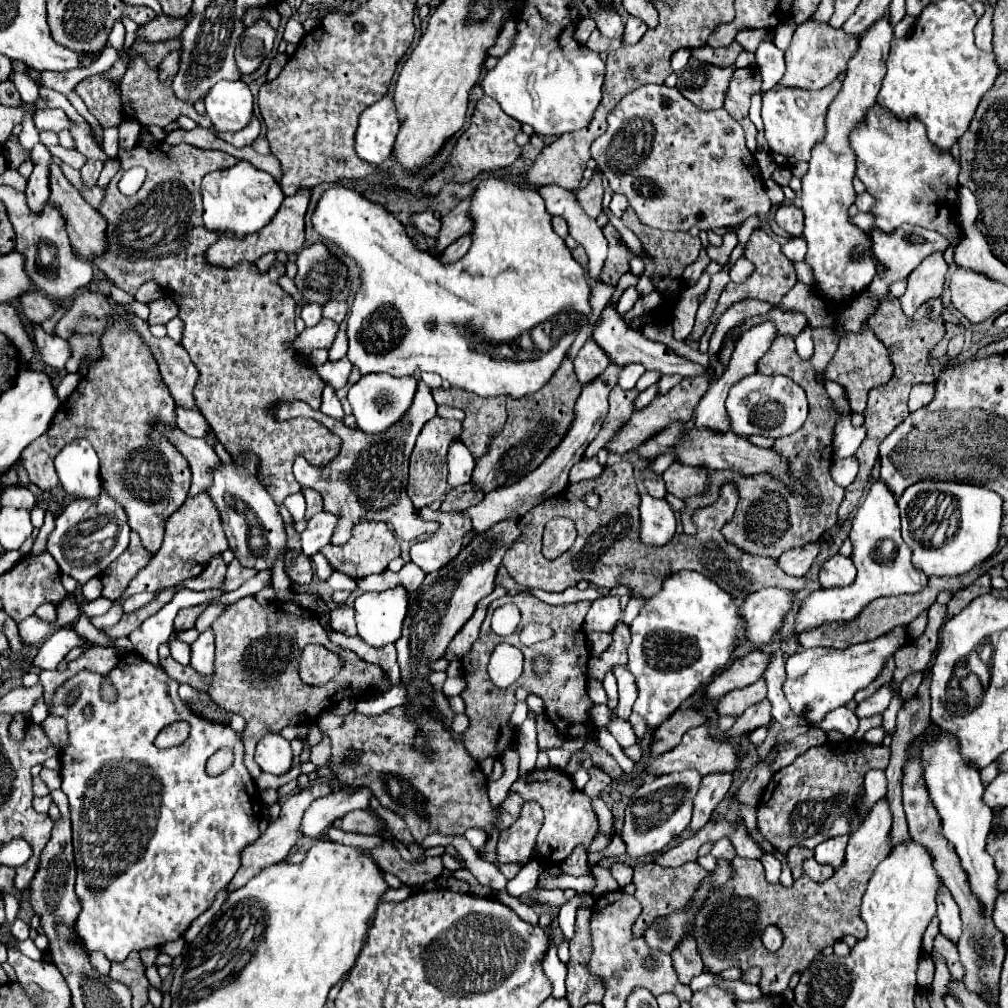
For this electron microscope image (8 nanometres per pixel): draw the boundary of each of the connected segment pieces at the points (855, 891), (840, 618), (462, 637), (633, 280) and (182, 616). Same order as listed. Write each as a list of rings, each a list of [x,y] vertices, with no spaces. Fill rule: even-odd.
[[[882,798],[874,804],[862,826],[850,836],[842,866],[836,868],[826,882],[814,882],[812,878],[802,876],[790,888],[768,884],[760,860],[736,856],[732,860],[734,876],[724,886],[710,890],[702,904],[702,938],[696,938],[696,944],[710,972],[718,974],[732,966],[740,970],[758,966],[762,970],[762,992],[782,994],[788,988],[792,974],[806,970],[826,946],[832,946],[846,934],[864,938],[866,926],[860,918],[860,900],[876,866],[890,854],[890,826],[888,802]],[[768,926],[778,926],[784,934],[784,944],[776,952],[770,952],[762,944],[762,932]]]
[[[876,480],[864,502],[860,504],[852,528],[850,528],[850,540],[852,540],[852,554],[850,560],[854,562],[858,576],[852,586],[848,588],[830,588],[830,590],[816,590],[808,598],[800,602],[796,622],[792,626],[794,634],[802,634],[808,630],[814,630],[822,626],[824,622],[852,622],[856,620],[866,604],[870,604],[876,598],[884,596],[900,596],[900,594],[916,594],[928,584],[928,576],[920,570],[916,570],[910,562],[910,548],[904,544],[900,536],[900,510],[896,506],[894,494],[886,486],[884,480]],[[882,540],[894,540],[896,542],[896,556],[890,562],[878,562],[874,558],[874,548]]]
[[[496,586],[494,592],[486,598],[482,598],[476,606],[476,612],[472,614],[472,618],[462,626],[462,630],[452,638],[448,650],[446,650],[446,658],[448,660],[458,660],[464,656],[464,652],[468,650],[468,646],[472,646],[472,642],[478,638],[478,632],[480,632],[480,624],[484,622],[486,618],[486,610],[488,606],[496,600],[496,598],[502,598],[506,594],[506,588],[504,586]]]
[[[631,272],[624,274],[616,285],[616,291],[611,297],[611,302],[618,302],[618,299],[621,297],[624,290],[630,286],[636,286],[638,283],[638,278],[634,276]]]
[[[200,604],[200,606],[192,606],[192,608],[186,608],[186,610],[180,610],[176,620],[174,620],[174,632],[182,632],[182,630],[188,630],[194,626],[194,620],[196,616],[206,608],[208,604]]]

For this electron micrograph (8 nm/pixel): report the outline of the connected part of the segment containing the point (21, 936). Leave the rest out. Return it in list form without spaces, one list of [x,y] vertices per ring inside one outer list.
[[[16,918],[12,924],[10,924],[10,932],[16,940],[26,940],[28,938],[28,932],[30,932],[30,926],[26,922],[22,922],[20,918]]]

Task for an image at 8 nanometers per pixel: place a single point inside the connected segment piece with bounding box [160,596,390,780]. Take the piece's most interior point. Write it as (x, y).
(258, 648)

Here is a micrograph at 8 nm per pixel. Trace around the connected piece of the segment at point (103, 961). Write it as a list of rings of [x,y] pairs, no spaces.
[[[92,952],[90,962],[96,966],[96,970],[100,970],[100,974],[110,972],[110,960],[104,956],[104,952]]]

